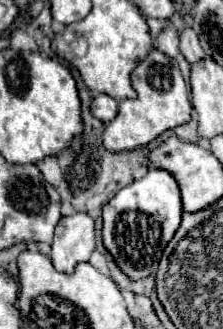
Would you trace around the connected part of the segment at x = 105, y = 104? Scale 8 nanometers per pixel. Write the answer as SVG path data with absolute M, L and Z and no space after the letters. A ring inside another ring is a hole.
M95 95L93 97L91 113L97 119L101 119L103 123L113 121L113 117L117 117L117 111L119 111L119 103L113 97L109 97L109 95Z

